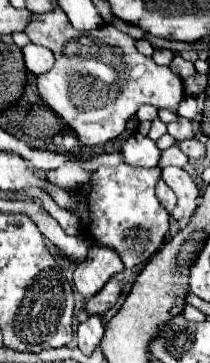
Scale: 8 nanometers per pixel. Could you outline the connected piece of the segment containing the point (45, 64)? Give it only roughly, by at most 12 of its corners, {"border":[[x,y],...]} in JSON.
{"border":[[43,46],[23,48],[27,70],[45,74],[53,68],[53,54]]}

